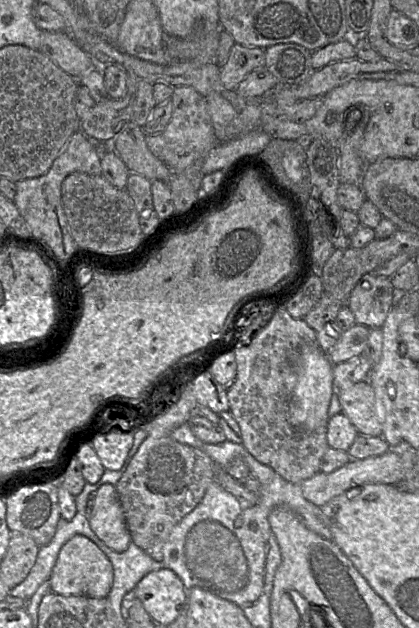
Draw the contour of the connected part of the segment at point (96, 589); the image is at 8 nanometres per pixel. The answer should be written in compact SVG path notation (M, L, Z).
M77 534L60 549L48 586L50 591L63 596L84 595L92 598L107 598L113 579L113 565L108 557L87 537Z

